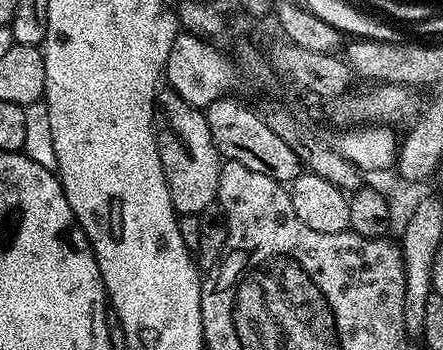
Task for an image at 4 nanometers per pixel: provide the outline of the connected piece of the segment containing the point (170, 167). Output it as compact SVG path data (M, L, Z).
M172 90L159 91L156 97L156 135L174 211L184 215L199 215L209 204L217 201L223 165L212 138L212 130L208 130L205 111L184 102L184 98Z

